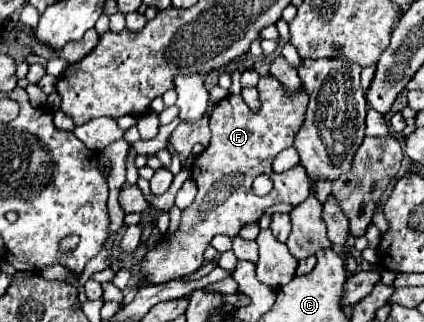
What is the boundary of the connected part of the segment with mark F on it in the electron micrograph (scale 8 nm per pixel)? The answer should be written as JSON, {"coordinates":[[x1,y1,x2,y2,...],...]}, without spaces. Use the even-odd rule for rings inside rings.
{"coordinates":[[275,77,259,79,257,89,261,97,261,109,257,113,247,107,241,95,227,95,215,105,209,119,211,141,191,165,191,175,197,183,197,197,189,209,183,209,185,221,181,221,179,233,171,237,165,233,151,245,149,253,141,261,143,283,157,285,195,273,203,265,203,251,217,233,235,237,243,225,257,223,275,203,289,203,295,207,307,199,309,177,303,165,295,165,283,173,275,173,271,167,273,159,293,145,295,129,299,129,305,117,307,93,301,91,289,97],[261,173,267,173,275,183,271,193,265,197,257,197,251,189,253,179]]}

